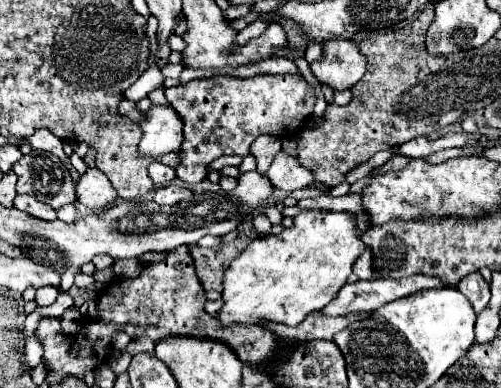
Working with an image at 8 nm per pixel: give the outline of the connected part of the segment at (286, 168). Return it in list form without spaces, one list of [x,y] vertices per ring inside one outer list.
[[[283,151],[275,157],[275,161],[267,169],[265,177],[273,183],[275,189],[281,189],[281,191],[297,191],[297,189],[305,189],[313,183],[313,173],[309,169],[301,167],[297,157],[285,155]]]

